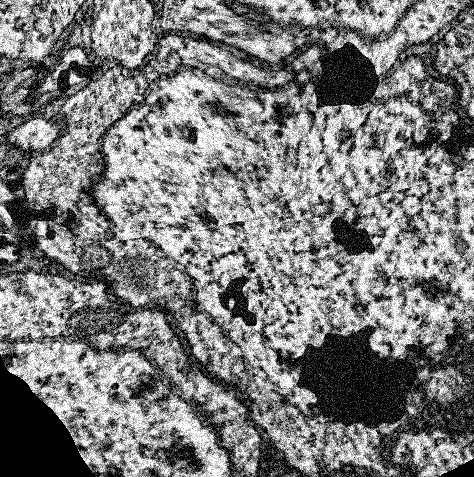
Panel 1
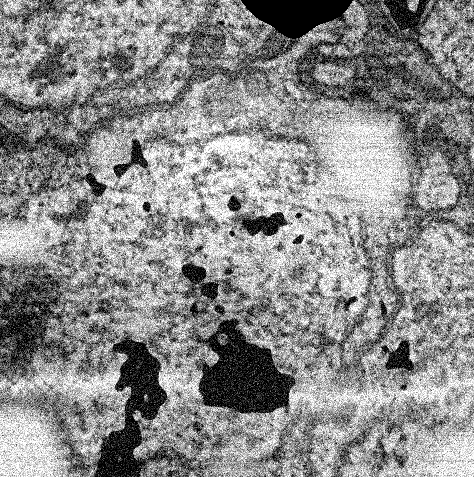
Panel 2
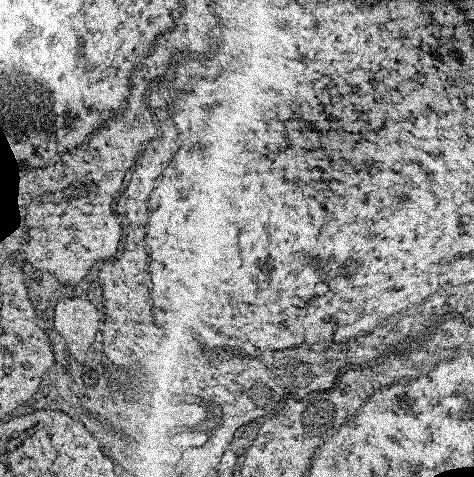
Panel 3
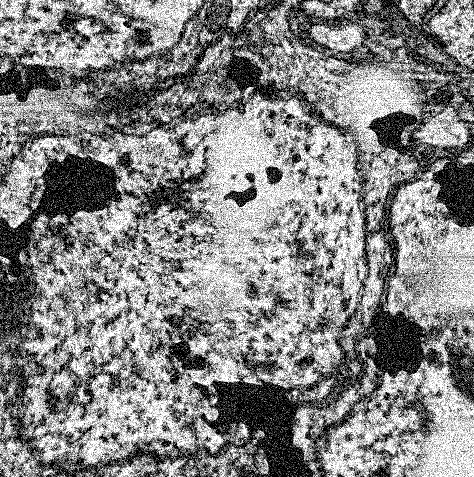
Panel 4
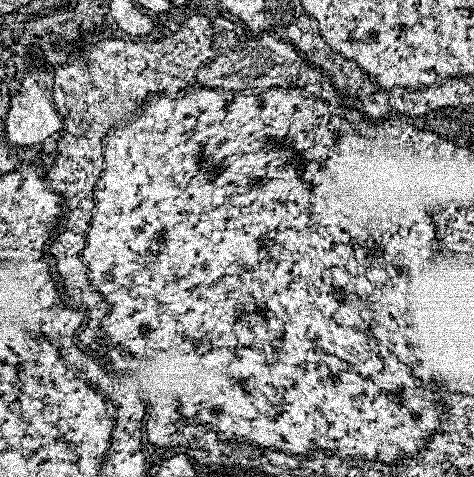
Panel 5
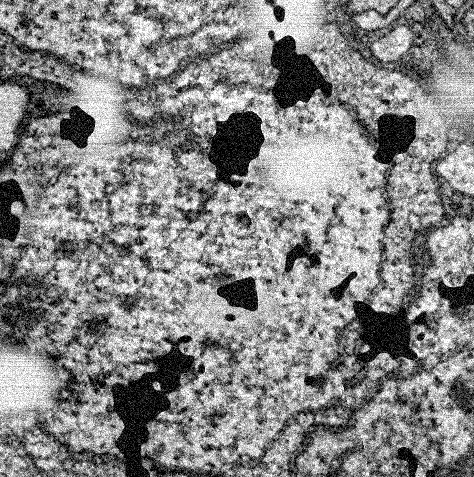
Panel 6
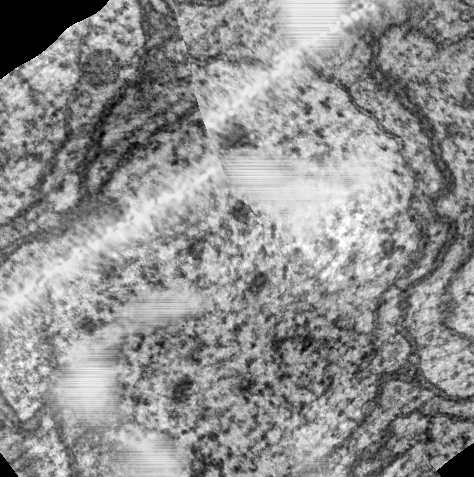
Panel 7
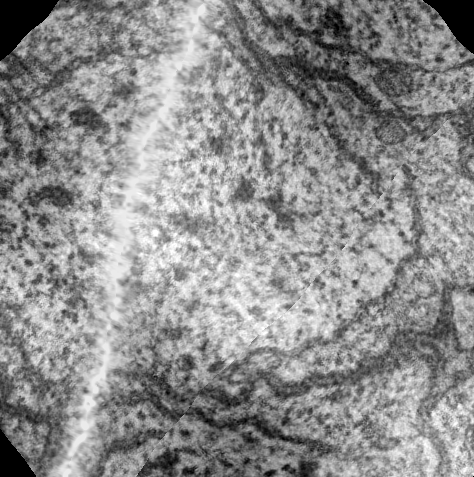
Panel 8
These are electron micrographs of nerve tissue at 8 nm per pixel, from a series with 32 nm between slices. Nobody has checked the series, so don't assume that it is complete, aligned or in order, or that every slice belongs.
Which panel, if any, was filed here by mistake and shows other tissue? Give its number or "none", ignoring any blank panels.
none

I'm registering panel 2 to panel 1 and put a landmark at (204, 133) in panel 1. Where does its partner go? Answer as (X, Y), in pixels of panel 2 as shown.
(326, 274)

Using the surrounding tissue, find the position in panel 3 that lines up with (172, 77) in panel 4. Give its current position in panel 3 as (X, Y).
(366, 368)

